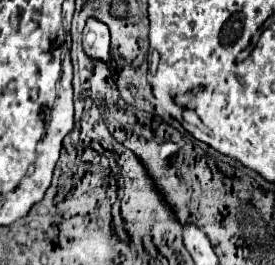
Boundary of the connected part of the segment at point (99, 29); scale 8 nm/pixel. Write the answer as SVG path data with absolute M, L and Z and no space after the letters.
M90 16L84 30L82 30L82 44L84 50L90 58L98 58L108 62L110 60L110 32L108 26L104 22L100 22L98 18Z

